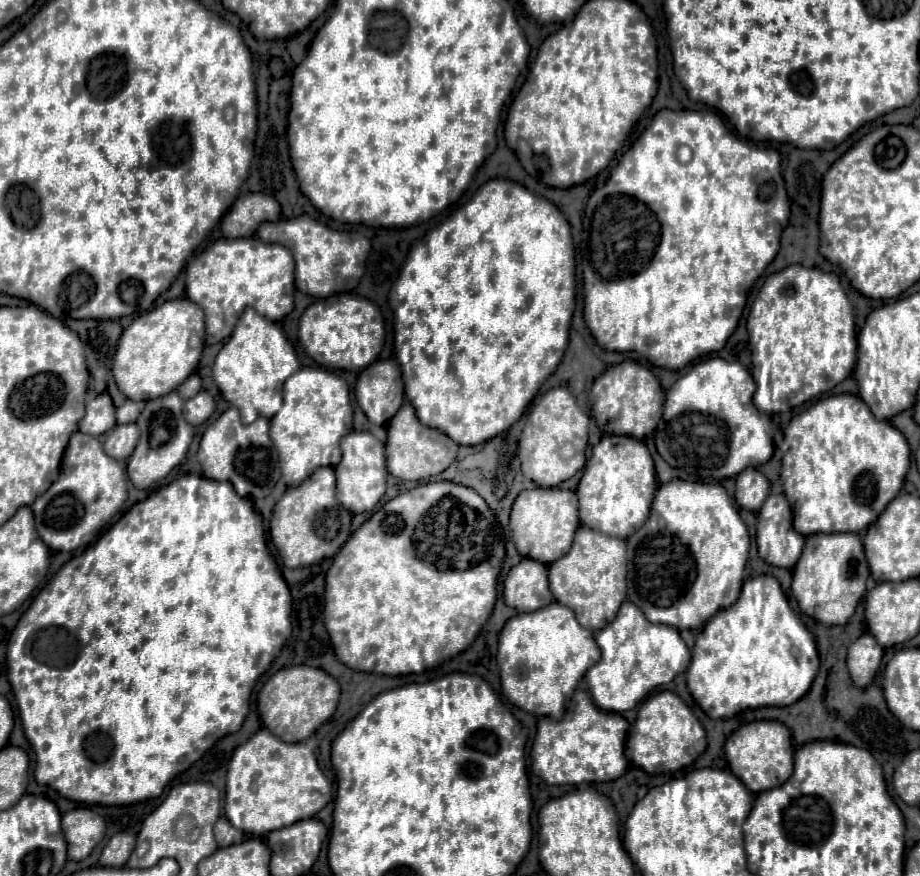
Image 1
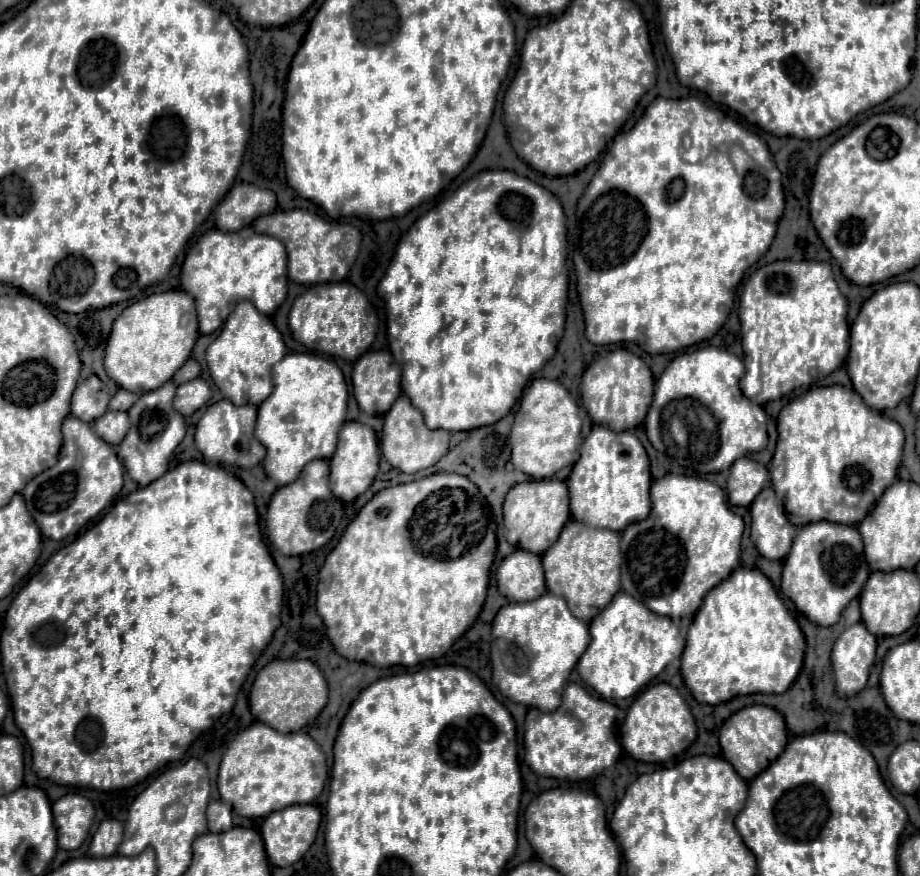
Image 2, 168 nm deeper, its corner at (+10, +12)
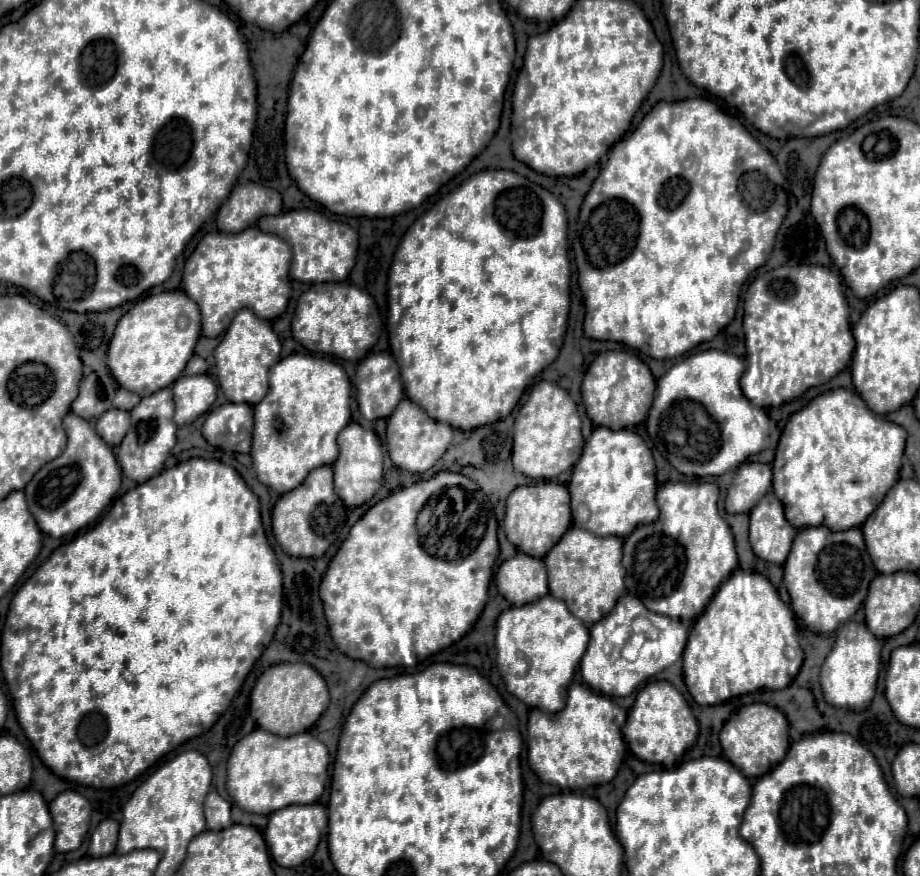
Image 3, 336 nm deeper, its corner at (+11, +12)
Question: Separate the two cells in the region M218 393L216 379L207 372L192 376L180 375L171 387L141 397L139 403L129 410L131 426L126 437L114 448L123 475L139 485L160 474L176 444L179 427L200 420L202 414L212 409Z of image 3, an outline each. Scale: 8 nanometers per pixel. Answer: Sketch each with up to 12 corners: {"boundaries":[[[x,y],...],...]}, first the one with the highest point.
{"boundaries":[[[210,372],[180,375],[171,388],[178,427],[200,420],[219,393]],[[171,387],[141,397],[114,448],[137,485],[153,479],[176,444]]]}

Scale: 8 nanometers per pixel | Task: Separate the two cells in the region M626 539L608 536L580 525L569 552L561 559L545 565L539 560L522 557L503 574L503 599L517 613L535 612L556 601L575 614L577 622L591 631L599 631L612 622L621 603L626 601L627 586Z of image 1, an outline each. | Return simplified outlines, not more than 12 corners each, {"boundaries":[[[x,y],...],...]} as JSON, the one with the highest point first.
{"boundaries":[[[580,525],[548,564],[554,601],[594,632],[626,601],[626,539]],[[522,557],[503,574],[503,599],[517,613],[554,602],[548,565]]]}

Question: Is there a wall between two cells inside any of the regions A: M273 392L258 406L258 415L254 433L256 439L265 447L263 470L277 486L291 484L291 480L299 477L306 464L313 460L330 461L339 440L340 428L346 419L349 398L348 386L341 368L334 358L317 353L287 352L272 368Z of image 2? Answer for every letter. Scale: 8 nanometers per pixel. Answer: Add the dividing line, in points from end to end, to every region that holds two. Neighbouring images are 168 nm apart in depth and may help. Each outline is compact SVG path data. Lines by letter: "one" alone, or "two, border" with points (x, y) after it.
A: one

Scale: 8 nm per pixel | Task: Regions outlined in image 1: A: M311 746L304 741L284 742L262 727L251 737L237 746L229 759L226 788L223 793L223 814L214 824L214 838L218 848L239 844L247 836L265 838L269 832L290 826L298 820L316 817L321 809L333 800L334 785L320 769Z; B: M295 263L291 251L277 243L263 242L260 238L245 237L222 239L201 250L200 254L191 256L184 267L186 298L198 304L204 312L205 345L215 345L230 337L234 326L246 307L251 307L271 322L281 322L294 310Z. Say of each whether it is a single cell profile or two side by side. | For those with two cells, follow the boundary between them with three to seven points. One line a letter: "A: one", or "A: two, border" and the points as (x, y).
A: two, border (222, 815), (235, 827), (247, 835)
B: one

